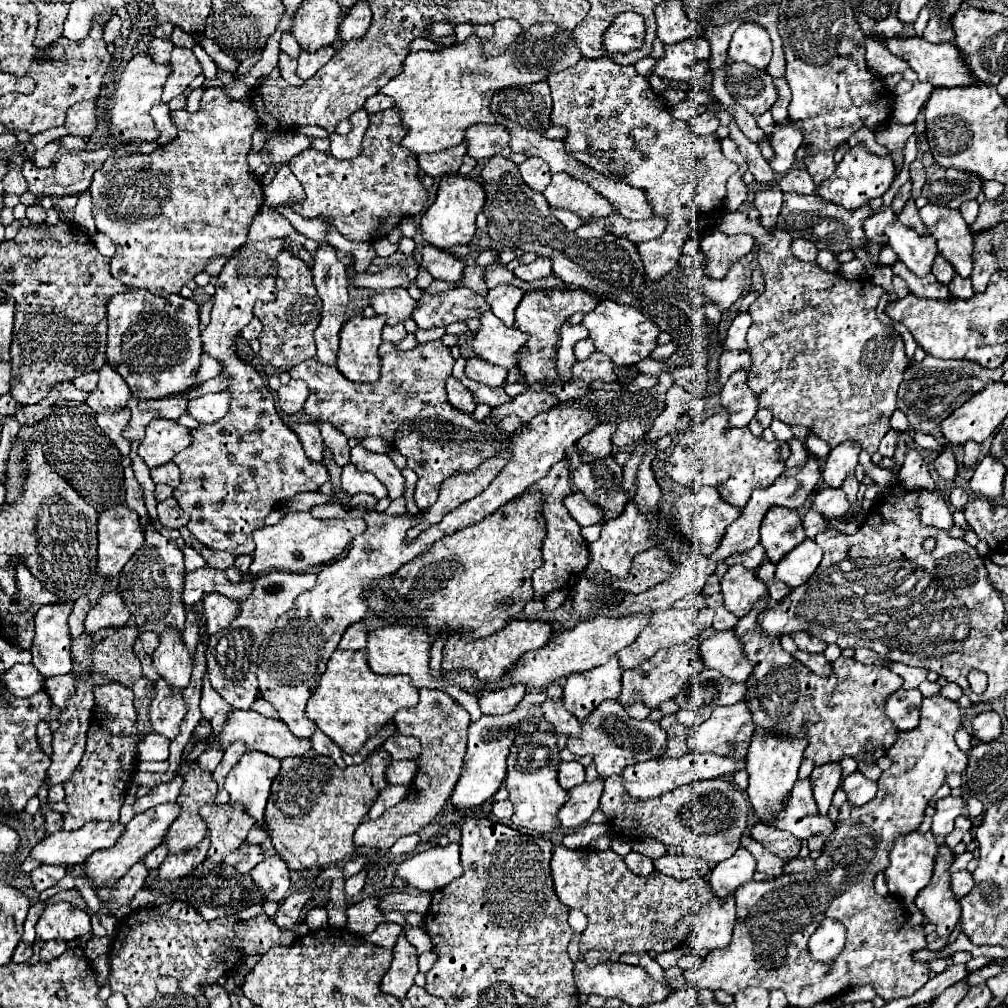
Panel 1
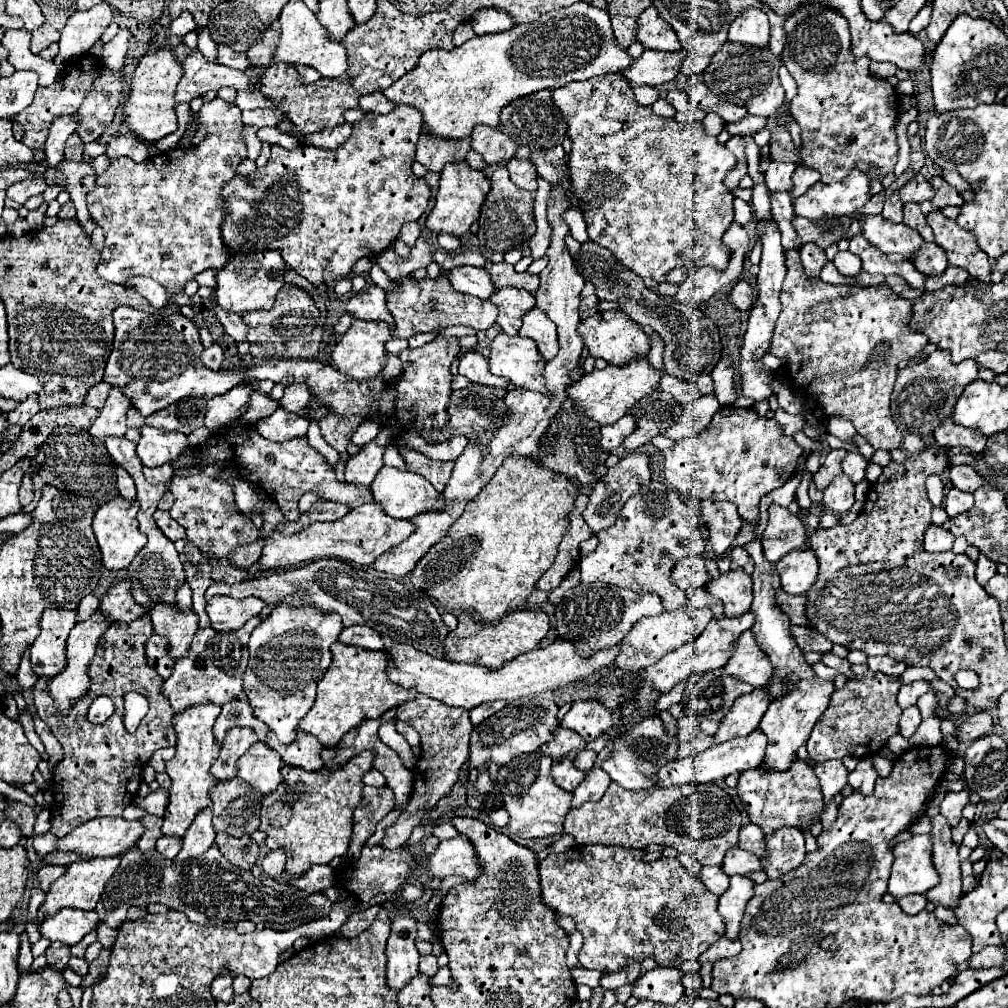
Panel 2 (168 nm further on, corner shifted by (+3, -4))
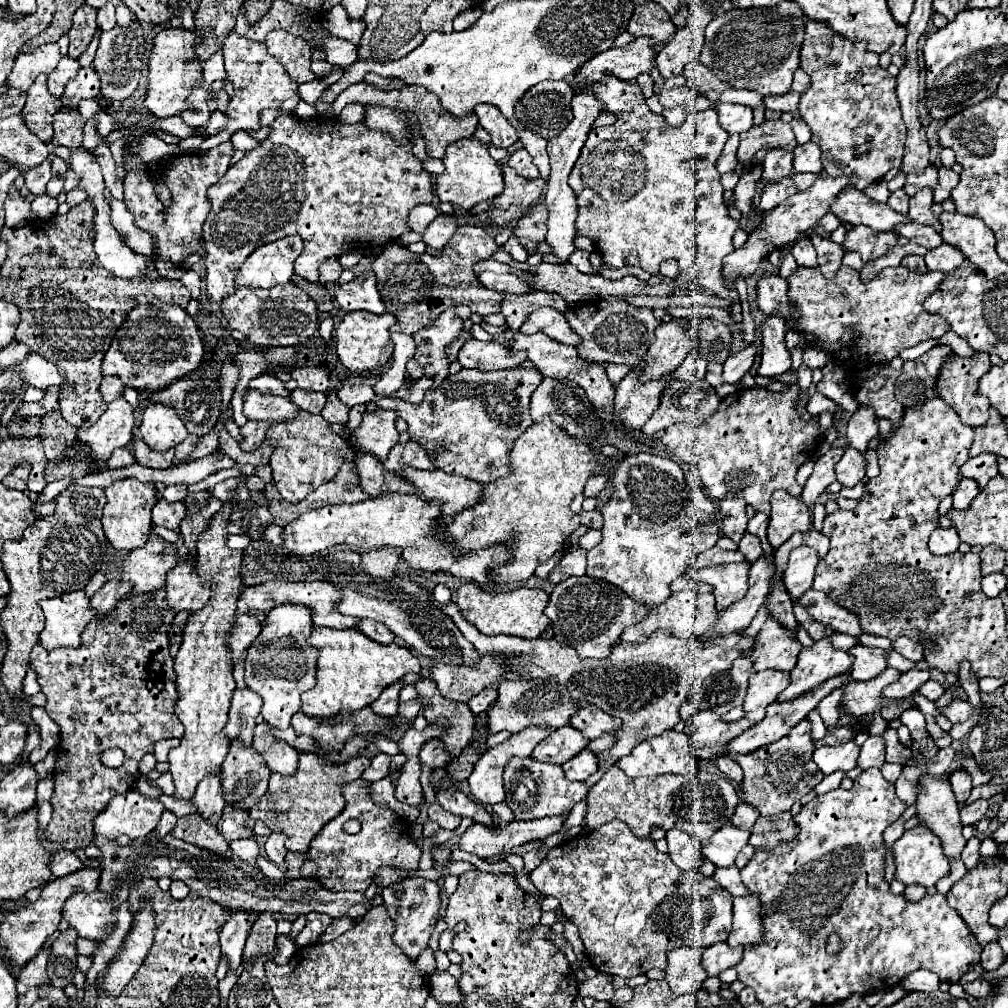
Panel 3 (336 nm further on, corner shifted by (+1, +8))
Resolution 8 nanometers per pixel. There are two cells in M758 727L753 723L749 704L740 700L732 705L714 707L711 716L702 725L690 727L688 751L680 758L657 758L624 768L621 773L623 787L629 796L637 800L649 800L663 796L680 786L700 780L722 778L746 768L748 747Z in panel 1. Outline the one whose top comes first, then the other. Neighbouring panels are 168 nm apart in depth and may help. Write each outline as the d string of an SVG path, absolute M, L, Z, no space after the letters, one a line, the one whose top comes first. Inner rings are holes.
M740 700L732 705L714 707L711 716L705 718L702 725L689 728L688 751L712 752L740 760L747 756L755 730L758 730L758 727L753 723L746 700Z
M689 751L680 758L657 758L644 763L634 764L624 768L621 773L623 787L629 796L637 800L649 800L663 796L680 786L691 784L700 780L722 778L746 768L745 758L738 760L728 756L720 756L712 752Z

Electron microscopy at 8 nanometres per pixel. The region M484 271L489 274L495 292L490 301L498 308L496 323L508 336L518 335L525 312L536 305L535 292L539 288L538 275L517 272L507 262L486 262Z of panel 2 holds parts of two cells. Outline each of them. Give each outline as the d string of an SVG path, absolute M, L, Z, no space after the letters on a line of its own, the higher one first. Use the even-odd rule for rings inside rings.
M491 261L486 263L484 271L489 274L494 289L510 286L527 290L535 295L537 288L539 288L538 275L531 275L527 271L517 272L511 264L504 261L497 264Z
M510 286L495 289L490 301L498 308L496 323L508 336L518 335L522 326L523 314L536 305L534 294Z

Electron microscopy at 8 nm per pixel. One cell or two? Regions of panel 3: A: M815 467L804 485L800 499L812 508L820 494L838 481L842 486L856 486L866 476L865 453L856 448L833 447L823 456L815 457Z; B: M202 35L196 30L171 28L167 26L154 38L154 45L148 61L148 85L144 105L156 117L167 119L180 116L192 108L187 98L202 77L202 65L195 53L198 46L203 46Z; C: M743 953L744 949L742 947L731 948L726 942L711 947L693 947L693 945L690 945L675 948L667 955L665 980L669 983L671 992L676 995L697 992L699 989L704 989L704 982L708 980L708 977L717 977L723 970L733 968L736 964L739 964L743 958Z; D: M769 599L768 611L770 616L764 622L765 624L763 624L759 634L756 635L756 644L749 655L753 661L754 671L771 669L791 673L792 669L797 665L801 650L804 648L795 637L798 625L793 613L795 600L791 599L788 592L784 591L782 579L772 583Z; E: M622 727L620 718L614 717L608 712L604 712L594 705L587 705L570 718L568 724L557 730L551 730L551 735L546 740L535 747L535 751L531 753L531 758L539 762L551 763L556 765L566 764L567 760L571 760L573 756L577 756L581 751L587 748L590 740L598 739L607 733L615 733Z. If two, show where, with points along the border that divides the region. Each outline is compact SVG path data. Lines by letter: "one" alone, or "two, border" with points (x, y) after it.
A: two, border (844, 450), (834, 466), (837, 480)
B: one
C: two, border (706, 947), (702, 954), (702, 966), (708, 976)
D: two, border (770, 616), (783, 623), (795, 631)
E: two, border (568, 724), (578, 730), (589, 741)

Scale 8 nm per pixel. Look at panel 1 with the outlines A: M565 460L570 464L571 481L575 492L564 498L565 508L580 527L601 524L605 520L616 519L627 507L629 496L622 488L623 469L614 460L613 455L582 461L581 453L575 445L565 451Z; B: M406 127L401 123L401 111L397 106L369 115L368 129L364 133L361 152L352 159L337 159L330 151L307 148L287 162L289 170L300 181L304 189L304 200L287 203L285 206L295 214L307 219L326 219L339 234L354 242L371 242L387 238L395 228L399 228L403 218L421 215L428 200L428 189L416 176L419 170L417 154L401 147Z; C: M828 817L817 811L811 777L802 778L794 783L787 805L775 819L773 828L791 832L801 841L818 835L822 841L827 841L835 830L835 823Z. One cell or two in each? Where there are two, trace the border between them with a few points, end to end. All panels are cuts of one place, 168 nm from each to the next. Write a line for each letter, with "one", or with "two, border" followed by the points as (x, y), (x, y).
A: two, border (576, 490), (581, 491), (593, 503), (599, 506), (604, 511), (605, 519)
B: one
C: one

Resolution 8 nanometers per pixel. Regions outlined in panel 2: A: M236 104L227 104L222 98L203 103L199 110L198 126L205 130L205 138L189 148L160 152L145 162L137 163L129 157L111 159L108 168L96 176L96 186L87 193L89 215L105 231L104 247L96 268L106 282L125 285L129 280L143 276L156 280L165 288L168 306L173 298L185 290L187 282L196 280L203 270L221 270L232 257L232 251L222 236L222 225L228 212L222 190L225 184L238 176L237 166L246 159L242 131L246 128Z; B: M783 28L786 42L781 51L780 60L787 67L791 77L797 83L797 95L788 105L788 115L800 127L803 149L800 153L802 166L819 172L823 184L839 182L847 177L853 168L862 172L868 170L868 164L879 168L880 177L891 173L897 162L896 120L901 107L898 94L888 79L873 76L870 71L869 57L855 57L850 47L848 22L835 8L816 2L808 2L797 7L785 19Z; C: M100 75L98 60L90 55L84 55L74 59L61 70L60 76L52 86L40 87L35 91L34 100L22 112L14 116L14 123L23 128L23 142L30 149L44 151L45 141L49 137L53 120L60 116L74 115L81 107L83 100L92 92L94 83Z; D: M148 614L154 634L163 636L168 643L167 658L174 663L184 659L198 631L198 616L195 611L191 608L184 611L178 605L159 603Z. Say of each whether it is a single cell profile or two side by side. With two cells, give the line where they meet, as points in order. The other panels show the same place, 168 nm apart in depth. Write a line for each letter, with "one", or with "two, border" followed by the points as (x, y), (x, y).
A: one
B: one
C: one
D: one

